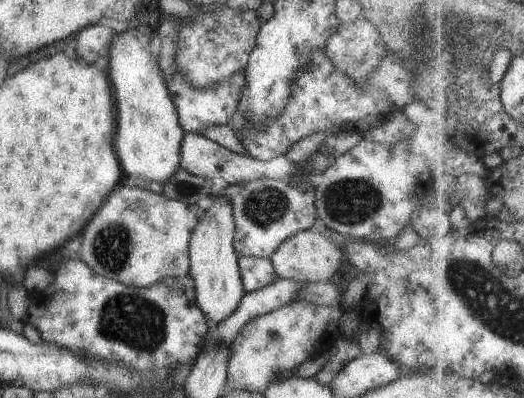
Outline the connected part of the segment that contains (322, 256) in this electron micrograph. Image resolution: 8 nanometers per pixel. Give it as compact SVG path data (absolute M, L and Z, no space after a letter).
M302 230L287 237L268 259L276 277L301 283L333 281L345 263L344 253L335 241L309 230Z

